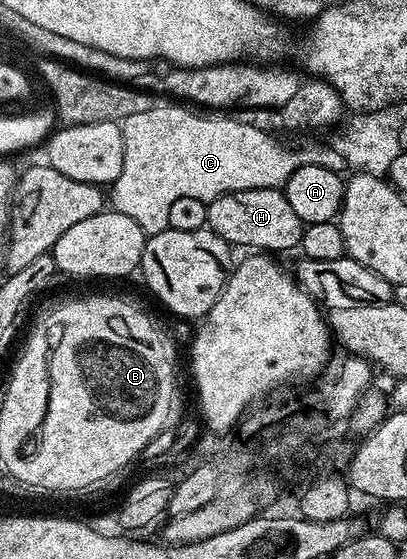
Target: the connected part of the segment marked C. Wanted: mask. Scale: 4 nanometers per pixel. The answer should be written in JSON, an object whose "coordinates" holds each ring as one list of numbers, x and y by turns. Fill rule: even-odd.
{"coordinates":[[158,104,147,112,138,112,121,126,121,135,125,141,125,159,123,172,119,172,117,179,111,183,111,206,116,213,131,216,131,220,139,224,146,236,167,229,167,215,171,213,171,204,175,204,175,200,183,196,195,196,195,200,210,203,227,192,243,192,255,188,276,190,284,187,286,180,300,166,322,166,338,172,346,169,345,158,336,145,309,146,306,150,292,150,280,142,280,137,259,131,250,124,240,123,235,116,198,112,185,104,169,105,173,106]]}

